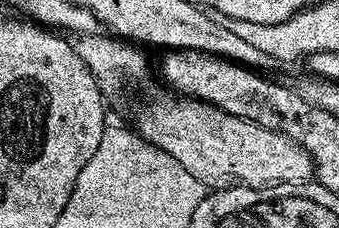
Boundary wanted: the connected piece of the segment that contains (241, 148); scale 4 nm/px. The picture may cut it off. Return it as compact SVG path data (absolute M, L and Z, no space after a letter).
M165 93L166 95L150 95L138 107L134 119L136 130L143 139L146 139L158 150L168 153L168 157L176 157L176 161L180 161L180 165L184 165L184 169L188 169L188 173L192 173L192 177L196 177L196 181L200 181L203 188L210 191L227 191L229 187L275 187L276 185L300 185L301 183L309 183L315 178L314 162L310 159L310 154L304 150L299 143L292 142L287 135L282 135L278 131L273 131L270 127L261 127L259 123L253 123L247 119L240 117L232 117L230 113L224 113L218 107L213 107L211 103L205 103L199 99L191 99L183 97L177 93Z

